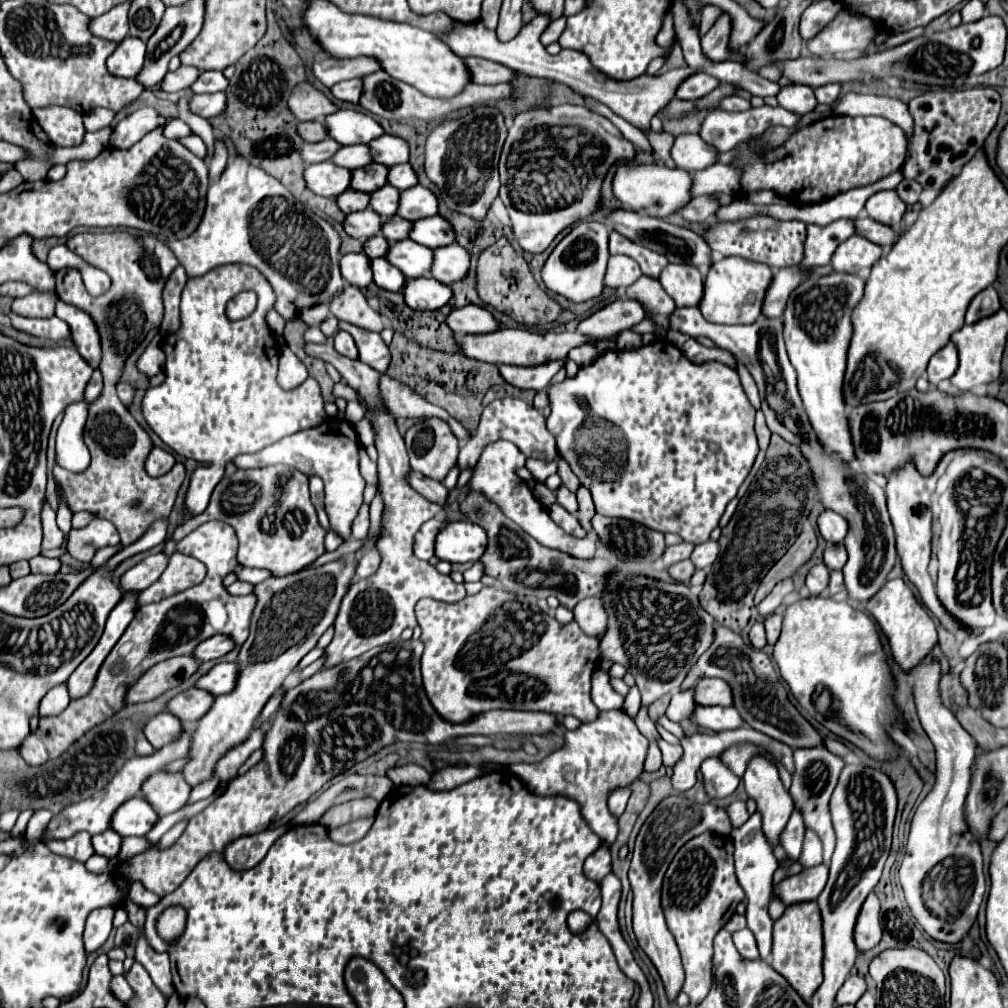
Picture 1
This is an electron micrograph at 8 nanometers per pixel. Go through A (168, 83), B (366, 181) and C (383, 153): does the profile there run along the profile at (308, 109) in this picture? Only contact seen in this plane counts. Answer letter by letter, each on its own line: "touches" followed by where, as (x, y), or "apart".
A: apart
B: apart
C: apart

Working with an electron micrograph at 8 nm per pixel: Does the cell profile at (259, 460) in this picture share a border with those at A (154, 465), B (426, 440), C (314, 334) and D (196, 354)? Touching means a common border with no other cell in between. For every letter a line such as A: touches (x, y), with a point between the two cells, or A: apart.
A: apart
B: apart
C: apart
D: touches (279, 440)

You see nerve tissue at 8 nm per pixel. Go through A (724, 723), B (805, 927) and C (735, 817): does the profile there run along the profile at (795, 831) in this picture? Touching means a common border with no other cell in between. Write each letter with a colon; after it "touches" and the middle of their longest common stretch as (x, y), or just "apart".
A: apart
B: apart
C: apart

